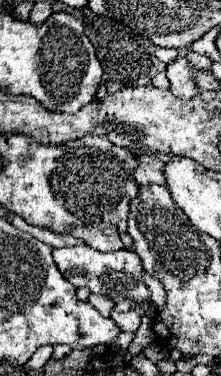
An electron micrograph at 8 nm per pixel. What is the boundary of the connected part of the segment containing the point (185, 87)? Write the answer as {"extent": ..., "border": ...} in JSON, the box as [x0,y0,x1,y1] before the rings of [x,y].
{"extent":[167,52,199,100],"border":[[[179,52],[179,56],[167,64],[167,78],[171,82],[171,92],[177,96],[177,98],[183,98],[183,100],[189,100],[189,98],[195,98],[199,94],[199,88],[197,88],[197,82],[195,82],[195,72],[199,72],[189,60],[187,60],[187,52]]]}

